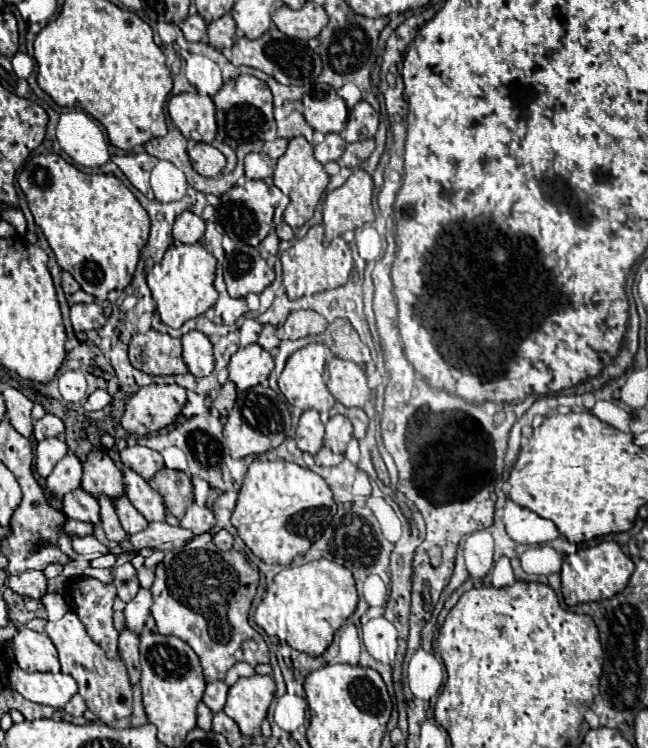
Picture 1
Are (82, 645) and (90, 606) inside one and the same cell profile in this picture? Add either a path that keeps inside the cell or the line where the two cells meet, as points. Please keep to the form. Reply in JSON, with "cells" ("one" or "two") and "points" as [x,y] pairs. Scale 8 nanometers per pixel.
{"cells":"two","points":[[71,611],[78,615],[80,622],[86,628],[88,636],[110,658],[115,658],[119,655]]}

